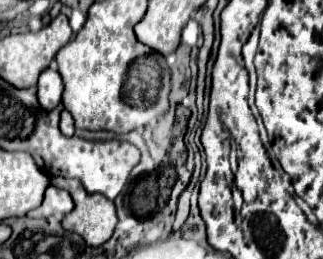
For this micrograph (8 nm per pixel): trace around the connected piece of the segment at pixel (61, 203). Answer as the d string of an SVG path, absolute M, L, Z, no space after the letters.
M50 186L46 190L46 194L44 194L44 202L38 208L30 210L28 216L30 218L48 218L48 216L56 216L56 214L64 216L64 214L68 214L72 210L72 206L74 206L72 198L70 198L70 194L66 190Z

